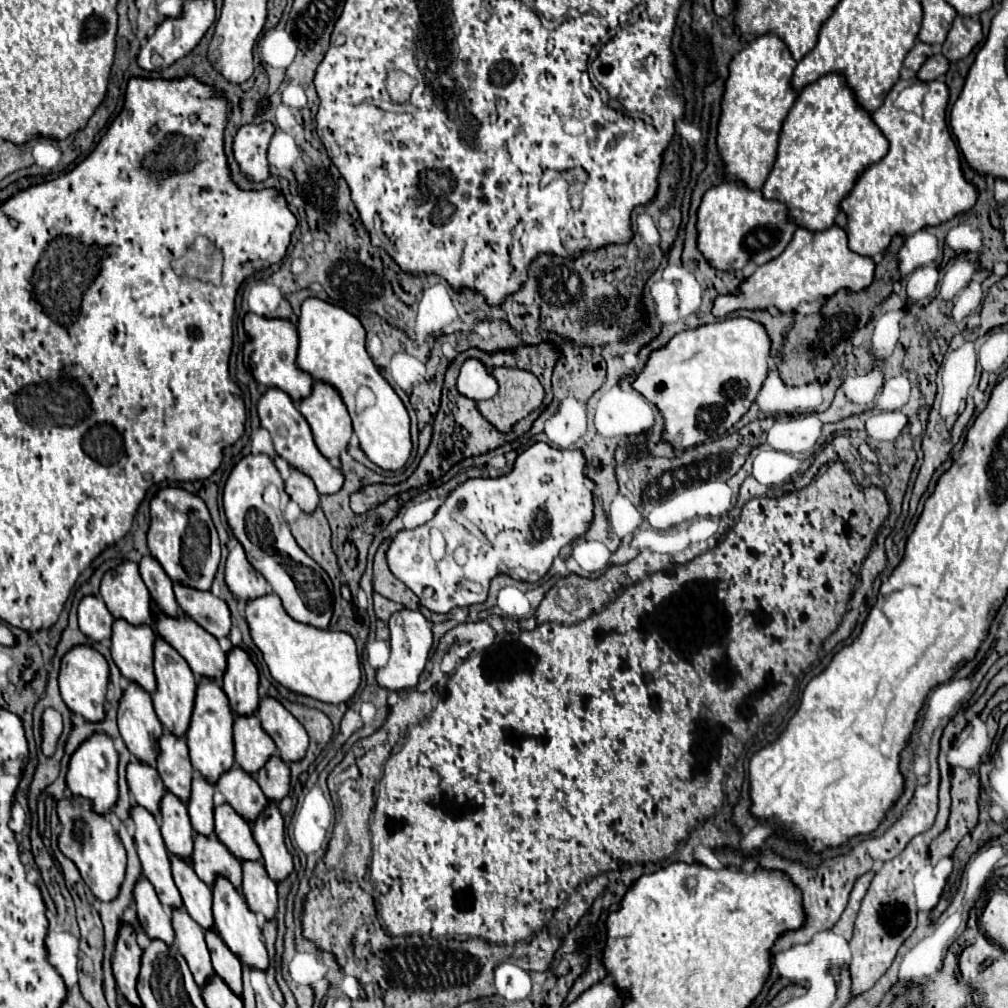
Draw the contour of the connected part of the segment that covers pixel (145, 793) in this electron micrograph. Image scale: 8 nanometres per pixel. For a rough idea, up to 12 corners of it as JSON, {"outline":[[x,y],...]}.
{"outline":[[130,759],[126,767],[134,801],[154,817],[164,795],[154,765]]}

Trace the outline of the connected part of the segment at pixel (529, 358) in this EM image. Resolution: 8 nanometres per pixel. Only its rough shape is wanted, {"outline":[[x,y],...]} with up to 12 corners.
{"outline":[[532,345],[486,353],[468,349],[452,361],[448,377],[468,357],[488,367],[532,371],[550,401],[550,377],[558,353],[542,353]]}

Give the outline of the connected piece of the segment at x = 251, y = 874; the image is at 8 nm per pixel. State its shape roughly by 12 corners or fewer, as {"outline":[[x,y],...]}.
{"outline":[[262,859],[242,861],[242,893],[254,913],[276,915],[276,883]]}

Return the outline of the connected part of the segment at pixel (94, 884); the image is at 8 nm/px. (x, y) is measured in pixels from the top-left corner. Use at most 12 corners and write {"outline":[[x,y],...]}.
{"outline":[[58,799],[58,849],[100,901],[116,897],[126,851],[90,799]]}

